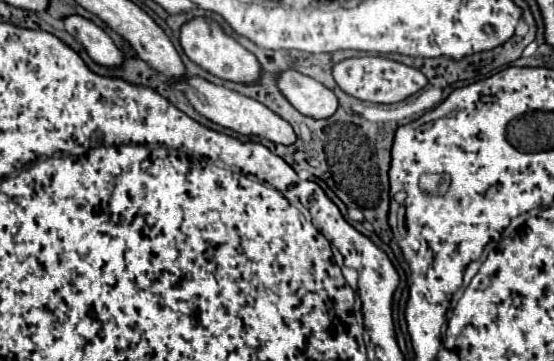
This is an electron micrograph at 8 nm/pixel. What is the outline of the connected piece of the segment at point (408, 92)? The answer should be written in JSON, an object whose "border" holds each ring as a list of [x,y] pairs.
{"border":[[[353,57],[345,59],[335,65],[335,81],[337,85],[351,97],[361,99],[361,101],[371,101],[371,103],[401,103],[407,97],[415,95],[421,91],[429,81],[427,77],[413,67],[407,67],[403,63],[385,59],[385,57]]]}

